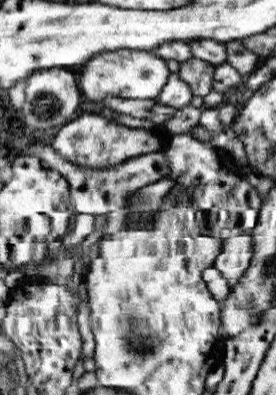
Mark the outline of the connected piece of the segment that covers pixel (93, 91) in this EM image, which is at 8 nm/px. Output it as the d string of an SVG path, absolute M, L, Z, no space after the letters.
M119 49L115 52L102 52L78 70L79 86L91 102L104 102L109 98L129 98L133 100L157 100L162 90L170 84L171 70L167 60L155 56L151 51Z

